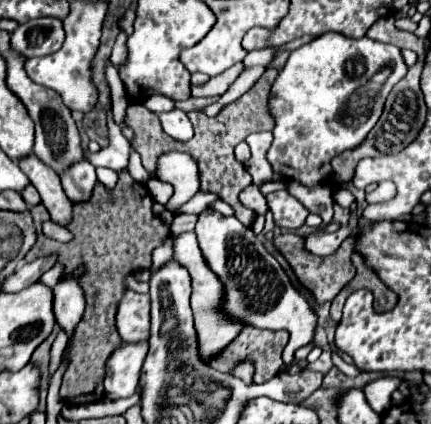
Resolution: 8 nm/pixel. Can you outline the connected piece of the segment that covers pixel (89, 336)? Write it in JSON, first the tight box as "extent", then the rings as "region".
{"extent":[26,173,168,403],"region":[[[120,173],[118,185],[114,191],[104,189],[102,183],[94,187],[92,199],[88,203],[74,205],[74,221],[68,227],[74,233],[74,241],[58,243],[42,233],[42,223],[48,221],[48,211],[44,205],[36,205],[30,209],[34,227],[38,233],[38,241],[32,251],[26,255],[26,261],[34,261],[38,257],[58,253],[60,263],[66,265],[66,275],[78,265],[86,265],[86,311],[82,321],[76,327],[74,341],[68,349],[70,365],[64,373],[60,397],[66,403],[94,403],[104,397],[104,361],[112,355],[122,339],[116,331],[116,305],[120,297],[126,293],[124,279],[138,269],[152,267],[152,249],[158,247],[168,235],[168,227],[152,213],[152,197],[148,189],[134,181],[130,173]]]}

